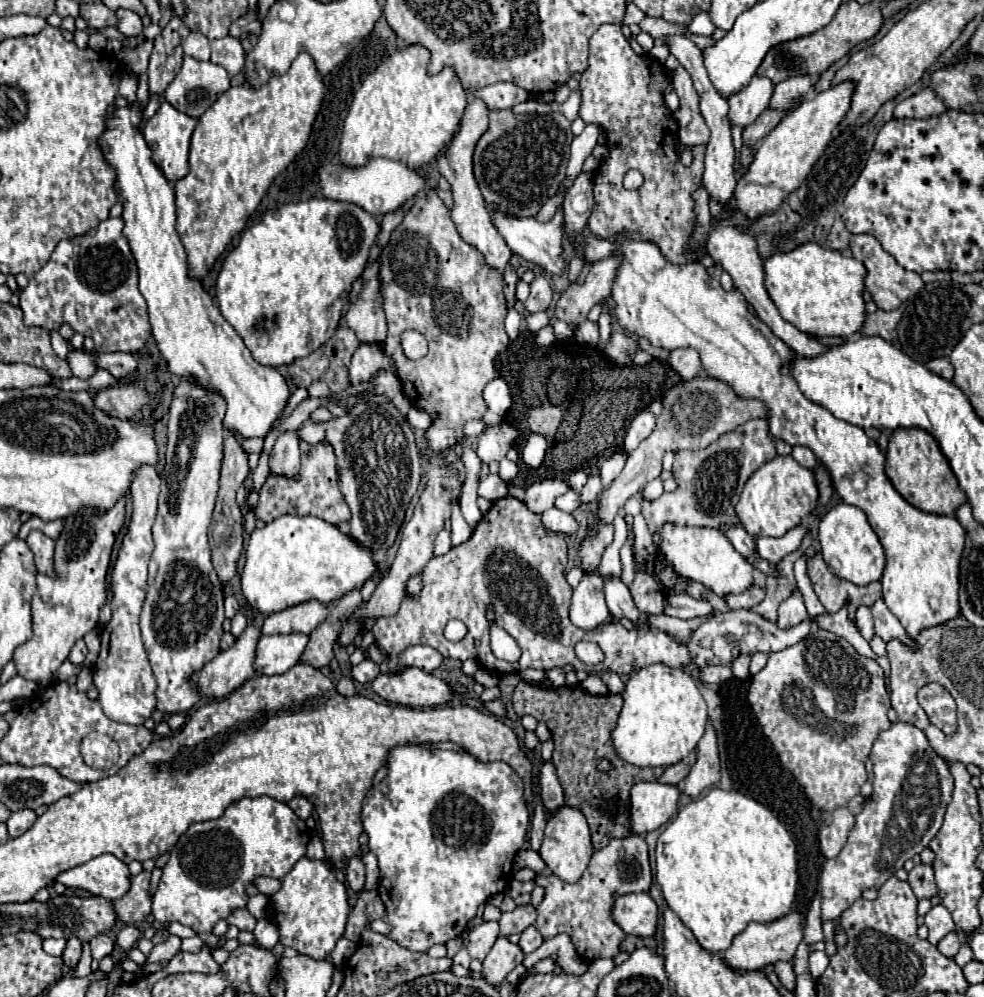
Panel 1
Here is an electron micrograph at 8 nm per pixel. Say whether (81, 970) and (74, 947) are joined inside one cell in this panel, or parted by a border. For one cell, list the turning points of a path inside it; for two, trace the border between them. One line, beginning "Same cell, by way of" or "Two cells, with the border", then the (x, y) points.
Two cells, with the border (72, 970), (76, 968), (82, 957), (83, 943)

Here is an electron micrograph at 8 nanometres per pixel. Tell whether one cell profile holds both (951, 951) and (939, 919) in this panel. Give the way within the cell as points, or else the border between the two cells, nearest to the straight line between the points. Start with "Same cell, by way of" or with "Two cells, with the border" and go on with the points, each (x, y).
Two cells, with the border (937, 945), (948, 934), (957, 933), (957, 935), (962, 936)

